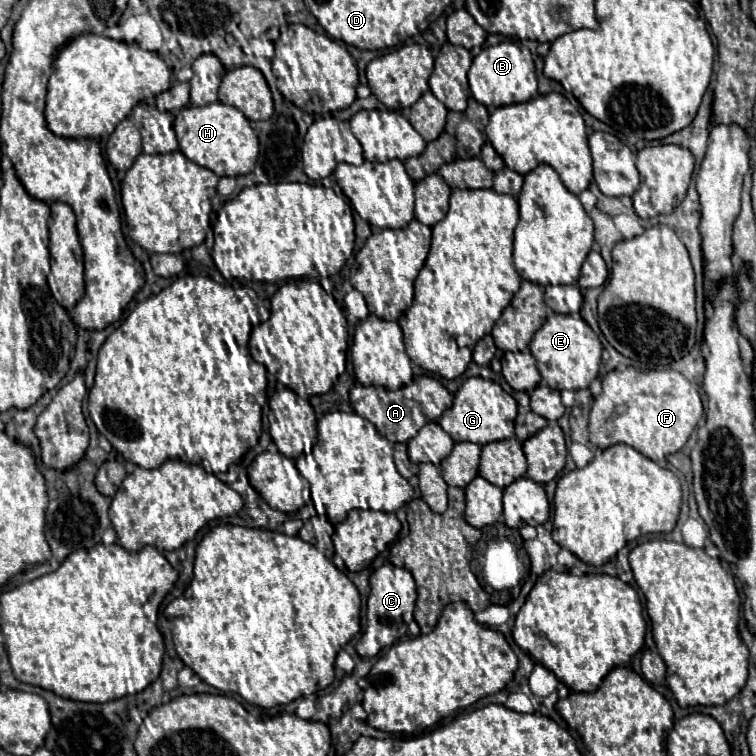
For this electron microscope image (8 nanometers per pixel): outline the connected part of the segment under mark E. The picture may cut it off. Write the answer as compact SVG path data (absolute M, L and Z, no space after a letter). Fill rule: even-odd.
M550 314L544 326L536 332L530 342L530 352L536 358L536 366L542 380L556 390L580 390L588 388L590 382L600 372L602 344L594 330L580 318L572 314Z

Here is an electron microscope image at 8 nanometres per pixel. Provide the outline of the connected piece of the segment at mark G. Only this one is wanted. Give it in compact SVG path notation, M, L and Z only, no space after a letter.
M482 376L468 378L454 396L452 408L444 410L438 424L452 436L454 442L474 442L484 446L494 440L506 440L514 436L514 418L516 418L516 400L502 390L500 384L486 380Z

